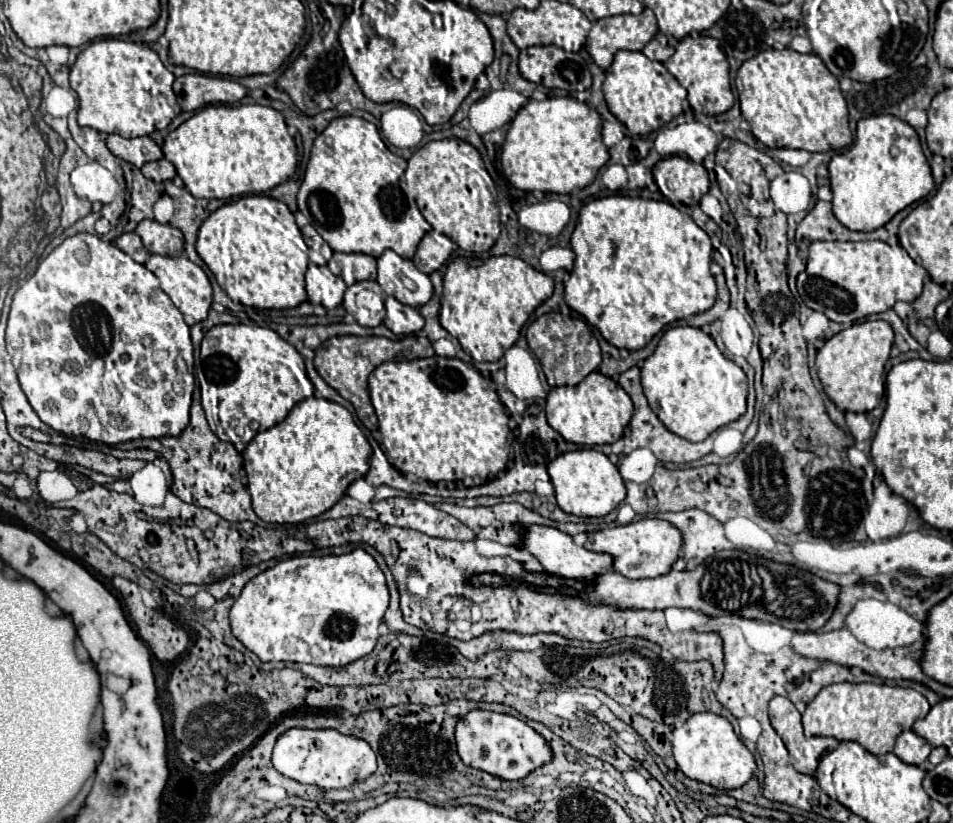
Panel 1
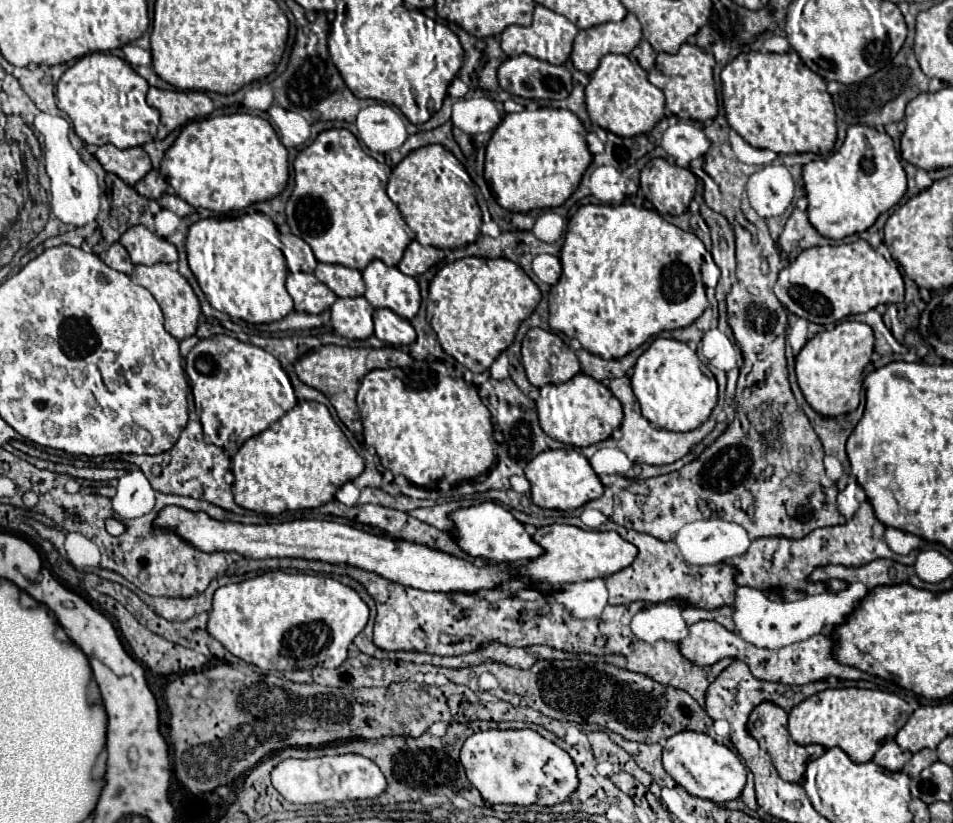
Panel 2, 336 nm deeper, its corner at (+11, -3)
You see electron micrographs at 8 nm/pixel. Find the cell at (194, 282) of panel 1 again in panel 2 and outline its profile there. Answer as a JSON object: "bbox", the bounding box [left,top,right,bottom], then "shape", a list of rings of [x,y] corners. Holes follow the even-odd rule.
{"bbox":[131,262,201,340],"shape":[[[163,262],[153,264],[153,266],[135,266],[131,280],[135,284],[147,288],[155,296],[155,300],[159,302],[159,306],[165,314],[165,330],[171,336],[175,336],[177,340],[183,340],[183,338],[189,338],[195,334],[199,316],[201,316],[201,306],[199,306],[199,300],[191,288],[191,284],[177,270],[173,270],[169,264],[163,264]]]}

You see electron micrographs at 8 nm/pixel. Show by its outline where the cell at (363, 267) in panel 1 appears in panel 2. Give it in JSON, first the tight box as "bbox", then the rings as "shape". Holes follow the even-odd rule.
{"bbox":[315,264,365,298],"shape":[[[317,264],[315,276],[325,282],[339,298],[355,298],[365,292],[363,276],[359,270],[341,266],[341,264]]]}

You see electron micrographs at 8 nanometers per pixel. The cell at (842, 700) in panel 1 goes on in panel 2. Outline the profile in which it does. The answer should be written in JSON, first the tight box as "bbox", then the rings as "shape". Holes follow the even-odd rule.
{"bbox":[789,688,909,762],"shape":[[[863,688],[823,690],[789,712],[789,734],[797,744],[839,746],[853,762],[869,762],[887,740],[895,738],[907,720],[909,704],[895,694]]]}

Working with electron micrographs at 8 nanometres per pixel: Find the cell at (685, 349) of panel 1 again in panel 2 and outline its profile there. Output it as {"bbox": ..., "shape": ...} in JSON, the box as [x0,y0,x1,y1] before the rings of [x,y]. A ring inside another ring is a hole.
{"bbox":[633,338,717,432],"shape":[[[655,338],[639,356],[633,376],[633,394],[637,396],[643,416],[657,428],[671,432],[689,432],[699,428],[717,404],[717,380],[697,354],[679,340]]]}

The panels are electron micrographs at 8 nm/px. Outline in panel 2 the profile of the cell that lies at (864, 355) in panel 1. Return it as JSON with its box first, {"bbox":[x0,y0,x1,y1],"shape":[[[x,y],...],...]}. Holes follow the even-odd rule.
{"bbox":[795,320,875,416],"shape":[[[845,320],[831,330],[817,334],[801,348],[797,354],[795,372],[799,388],[813,410],[825,416],[839,416],[857,410],[861,400],[863,370],[871,362],[873,344],[875,336],[871,326],[855,320]]]}

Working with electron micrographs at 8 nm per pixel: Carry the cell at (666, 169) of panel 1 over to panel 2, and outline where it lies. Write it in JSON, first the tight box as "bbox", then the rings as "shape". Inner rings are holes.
{"bbox":[641,158,697,216],"shape":[[[653,158],[641,170],[641,190],[659,214],[679,216],[689,208],[697,178],[691,170]]]}

